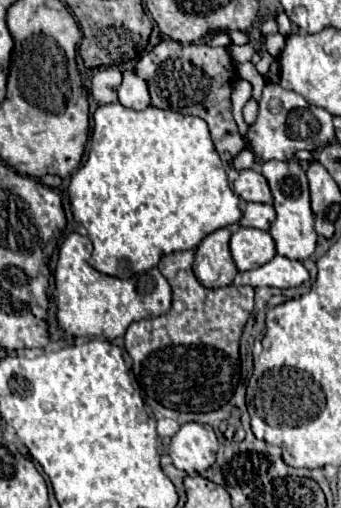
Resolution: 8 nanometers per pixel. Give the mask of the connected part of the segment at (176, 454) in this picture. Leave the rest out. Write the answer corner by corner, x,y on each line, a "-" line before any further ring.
184,423
168,447
172,463
186,473
206,471
214,463
216,451
218,439
214,435
214,429
200,423

